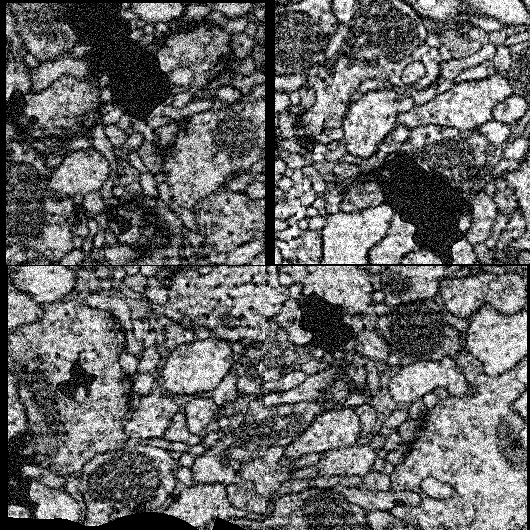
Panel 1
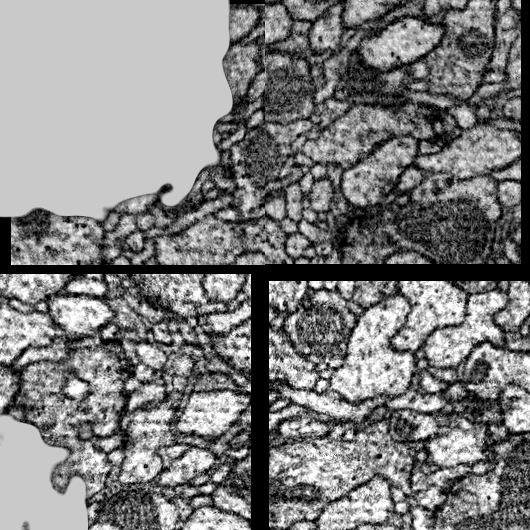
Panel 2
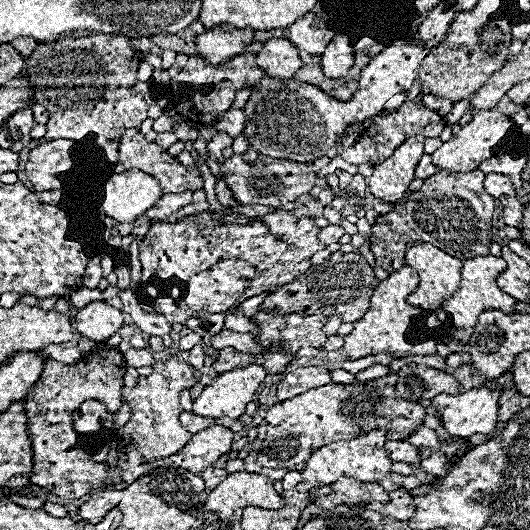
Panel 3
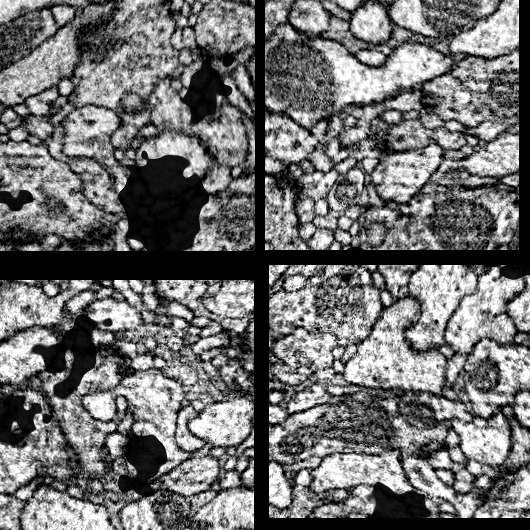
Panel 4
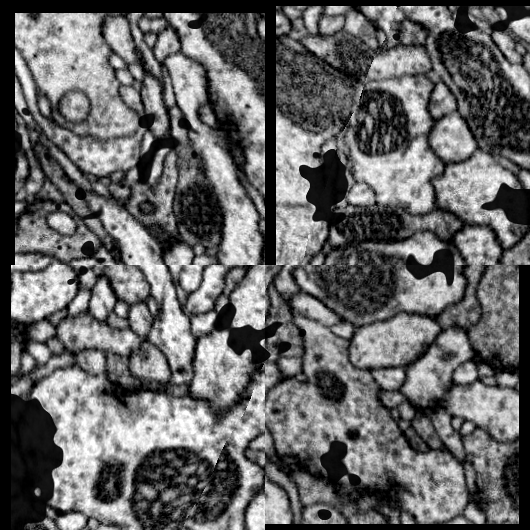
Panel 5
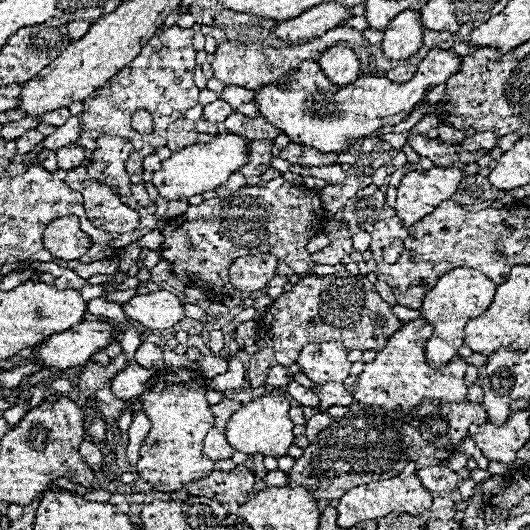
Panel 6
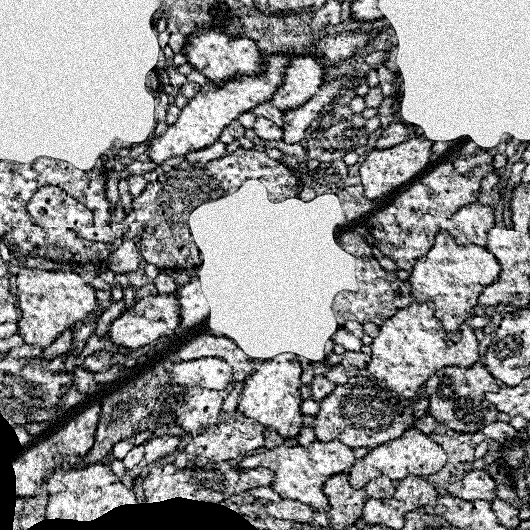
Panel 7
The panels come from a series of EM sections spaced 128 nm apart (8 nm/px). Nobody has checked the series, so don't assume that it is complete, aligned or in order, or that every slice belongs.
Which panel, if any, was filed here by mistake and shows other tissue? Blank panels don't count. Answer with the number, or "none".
5

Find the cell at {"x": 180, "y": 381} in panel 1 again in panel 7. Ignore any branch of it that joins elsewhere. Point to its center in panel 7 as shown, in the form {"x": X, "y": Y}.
{"x": 272, "y": 397}

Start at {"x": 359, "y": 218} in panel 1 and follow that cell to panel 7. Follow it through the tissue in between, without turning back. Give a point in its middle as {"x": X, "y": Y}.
{"x": 413, "y": 346}

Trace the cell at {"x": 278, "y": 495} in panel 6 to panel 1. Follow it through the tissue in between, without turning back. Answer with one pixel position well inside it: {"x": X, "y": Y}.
{"x": 194, "y": 509}

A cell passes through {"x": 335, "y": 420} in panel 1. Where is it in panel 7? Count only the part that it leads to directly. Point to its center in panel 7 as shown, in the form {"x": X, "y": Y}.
{"x": 414, "y": 452}

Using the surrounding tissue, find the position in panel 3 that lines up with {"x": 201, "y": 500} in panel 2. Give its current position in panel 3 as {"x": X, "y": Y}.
{"x": 229, "y": 470}

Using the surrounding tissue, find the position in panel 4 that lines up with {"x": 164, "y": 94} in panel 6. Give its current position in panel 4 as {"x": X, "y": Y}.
{"x": 147, "y": 65}

